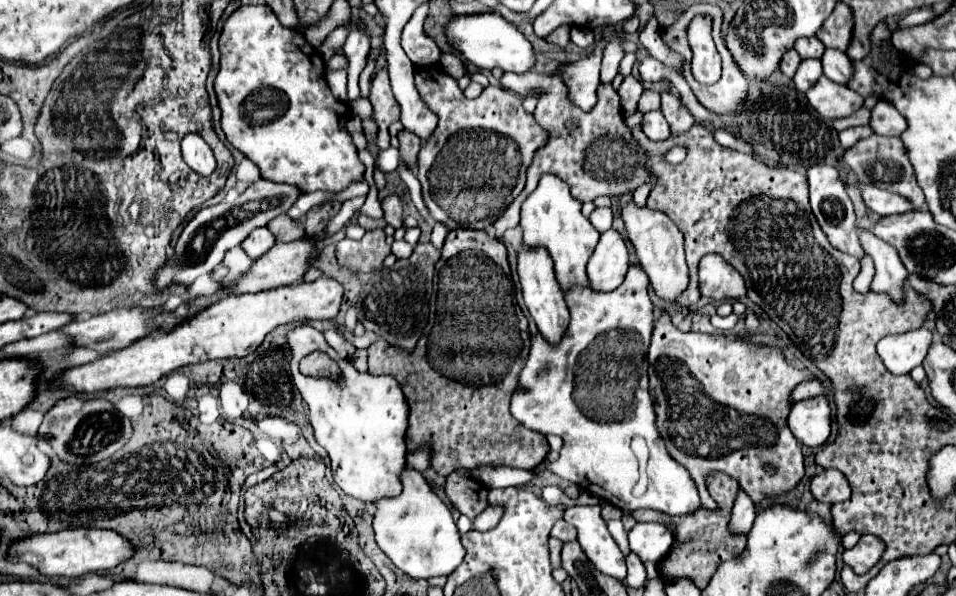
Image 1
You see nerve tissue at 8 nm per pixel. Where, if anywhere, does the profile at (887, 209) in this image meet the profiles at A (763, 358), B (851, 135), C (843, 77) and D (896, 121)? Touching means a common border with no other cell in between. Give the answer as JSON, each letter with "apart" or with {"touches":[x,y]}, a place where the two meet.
{"A":"apart","B":"apart","C":"apart","D":"apart"}

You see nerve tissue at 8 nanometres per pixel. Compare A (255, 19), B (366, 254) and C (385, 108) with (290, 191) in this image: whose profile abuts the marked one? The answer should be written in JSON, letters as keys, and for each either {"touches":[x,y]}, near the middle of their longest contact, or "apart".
{"A":{"touches":[283,182]},"B":"apart","C":"apart"}

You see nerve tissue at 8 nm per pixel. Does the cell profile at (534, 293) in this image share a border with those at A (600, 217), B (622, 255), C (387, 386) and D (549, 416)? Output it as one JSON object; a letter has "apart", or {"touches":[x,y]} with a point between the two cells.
{"A":"apart","B":"apart","C":"apart","D":{"touches":[566,328]}}

